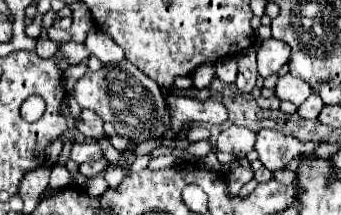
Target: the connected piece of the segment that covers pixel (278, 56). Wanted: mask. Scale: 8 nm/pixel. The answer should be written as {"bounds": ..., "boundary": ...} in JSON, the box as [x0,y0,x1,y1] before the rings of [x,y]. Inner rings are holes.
{"bounds":[258,39,290,77],"boundary":[[[266,39],[260,43],[258,49],[258,73],[260,77],[270,77],[280,71],[282,65],[286,65],[290,59],[290,47],[280,39]]]}

